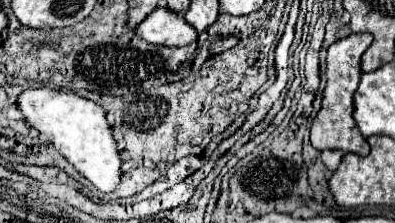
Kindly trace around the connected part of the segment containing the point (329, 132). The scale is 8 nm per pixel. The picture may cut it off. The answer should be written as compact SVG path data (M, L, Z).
M358 33L350 35L346 39L340 39L328 47L328 57L326 57L326 89L324 89L324 99L318 115L312 121L310 127L310 143L314 149L324 151L324 149L340 149L344 153L356 153L356 155L368 155L370 147L358 127L354 125L352 119L352 95L360 83L360 57L362 53L370 47L372 35L370 33Z

